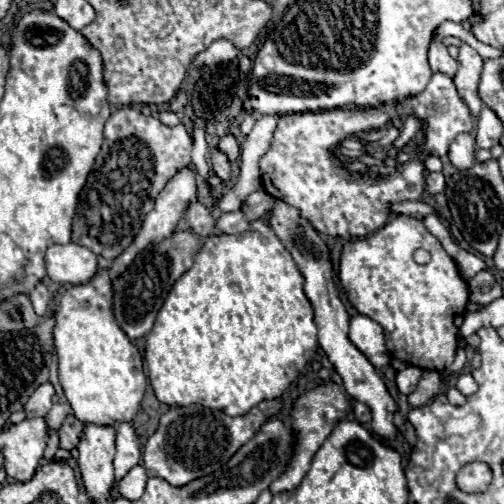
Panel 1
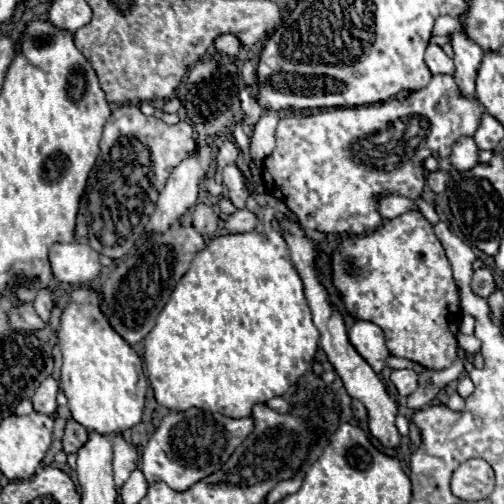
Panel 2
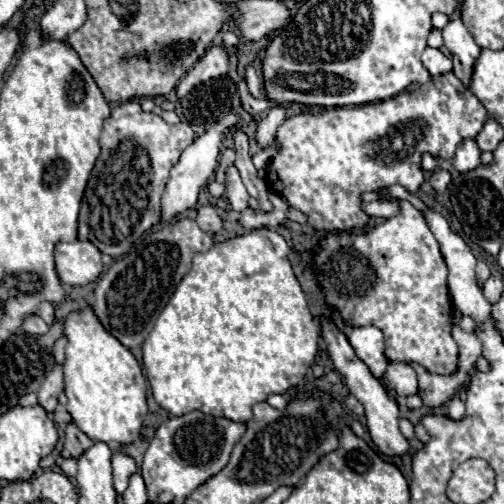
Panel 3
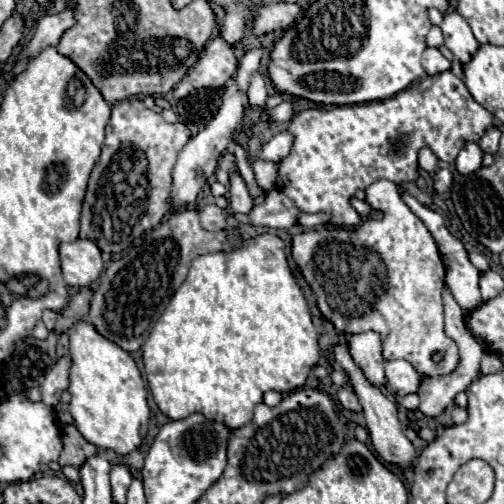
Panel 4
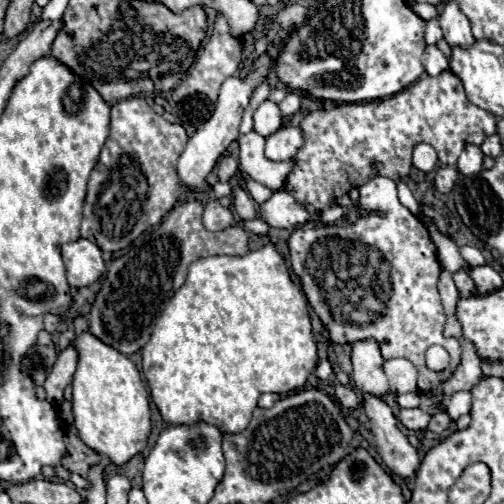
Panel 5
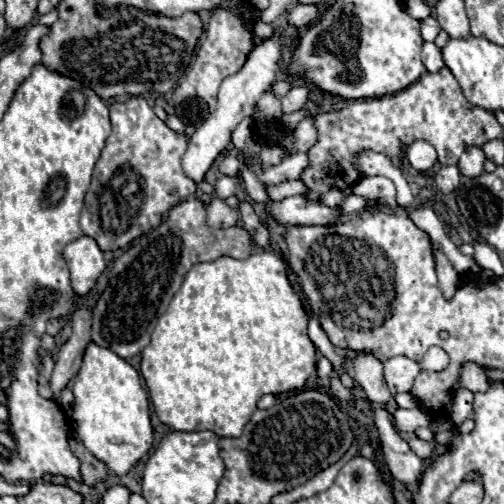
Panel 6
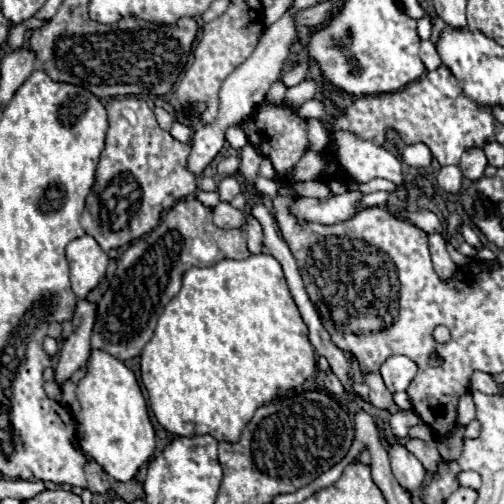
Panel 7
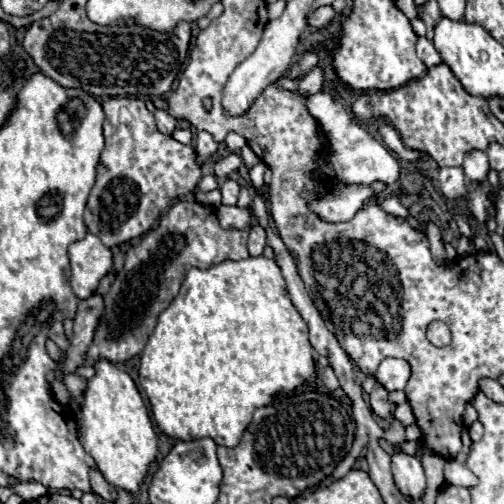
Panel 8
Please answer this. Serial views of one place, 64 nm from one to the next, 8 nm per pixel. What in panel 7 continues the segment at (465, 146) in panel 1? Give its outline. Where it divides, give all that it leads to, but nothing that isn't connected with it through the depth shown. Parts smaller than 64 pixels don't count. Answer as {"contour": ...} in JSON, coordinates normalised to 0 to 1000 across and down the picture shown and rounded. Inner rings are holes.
{"contour":[[[937,294],[921,302],[913,317],[913,337],[929,357],[952,357],[960,349],[960,333],[968,329],[964,306],[952,294]]]}

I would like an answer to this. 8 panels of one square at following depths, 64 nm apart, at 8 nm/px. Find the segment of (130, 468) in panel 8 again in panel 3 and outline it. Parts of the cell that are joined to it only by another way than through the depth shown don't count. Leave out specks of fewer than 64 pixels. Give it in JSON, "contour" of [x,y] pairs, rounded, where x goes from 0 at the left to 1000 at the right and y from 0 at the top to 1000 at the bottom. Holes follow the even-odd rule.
{"contour":[[[179,611],[135,627],[127,663],[135,671],[127,778],[135,786],[131,810],[143,833],[187,877],[230,877],[238,885],[266,881],[266,873],[282,861],[282,841],[294,821],[290,754],[278,722],[254,690],[198,651],[198,639]]]}

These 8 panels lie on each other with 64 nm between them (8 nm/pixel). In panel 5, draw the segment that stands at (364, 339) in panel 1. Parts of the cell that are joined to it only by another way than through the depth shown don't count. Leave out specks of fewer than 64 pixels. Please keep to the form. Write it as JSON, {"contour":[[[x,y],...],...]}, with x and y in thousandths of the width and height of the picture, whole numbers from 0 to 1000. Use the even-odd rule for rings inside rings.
{"contour":[[[722,675],[698,683],[698,726],[702,726],[702,762],[722,782],[758,790],[770,782],[770,754],[758,734],[758,706],[742,675]]]}

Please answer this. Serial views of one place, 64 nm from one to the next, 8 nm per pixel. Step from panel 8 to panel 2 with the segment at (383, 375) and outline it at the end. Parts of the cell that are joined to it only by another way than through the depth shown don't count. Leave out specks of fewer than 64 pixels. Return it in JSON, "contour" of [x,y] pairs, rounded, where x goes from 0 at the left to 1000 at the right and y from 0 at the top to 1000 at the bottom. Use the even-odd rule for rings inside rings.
{"contour":[[[778,734],[774,754],[794,786],[813,786],[829,770],[829,742],[821,734]]]}

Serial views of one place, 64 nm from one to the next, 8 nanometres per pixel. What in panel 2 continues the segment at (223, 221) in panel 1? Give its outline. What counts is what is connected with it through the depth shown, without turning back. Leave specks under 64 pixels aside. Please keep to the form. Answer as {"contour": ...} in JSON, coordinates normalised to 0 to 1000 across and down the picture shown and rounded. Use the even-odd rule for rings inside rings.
{"contour":[[[468,417],[452,437],[448,437],[448,452],[456,460],[500,460],[512,448],[512,429],[500,425],[496,417]]]}

